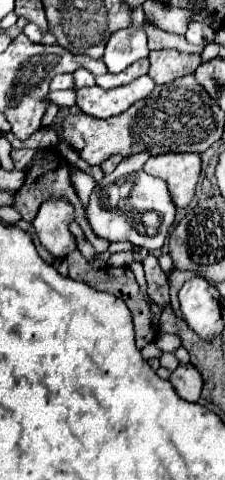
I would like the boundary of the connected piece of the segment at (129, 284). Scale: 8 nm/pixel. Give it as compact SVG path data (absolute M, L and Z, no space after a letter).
M79 251L69 253L69 255L67 255L67 261L69 261L69 275L71 275L73 279L83 281L83 283L87 283L89 287L93 287L93 289L97 289L97 291L107 291L107 293L111 293L111 295L115 295L115 297L119 297L119 299L125 301L125 305L129 307L129 311L131 311L131 315L133 315L135 339L137 339L137 347L139 347L139 349L155 339L155 331L153 331L153 327L151 327L149 307L147 307L147 303L145 303L145 299L143 299L143 295L141 295L141 291L139 291L139 285L137 285L137 281L135 281L135 275L133 275L133 271L131 271L129 267L111 267L111 265L107 265L107 267L101 267L101 269L91 269L89 263L87 263L87 259L85 259Z

